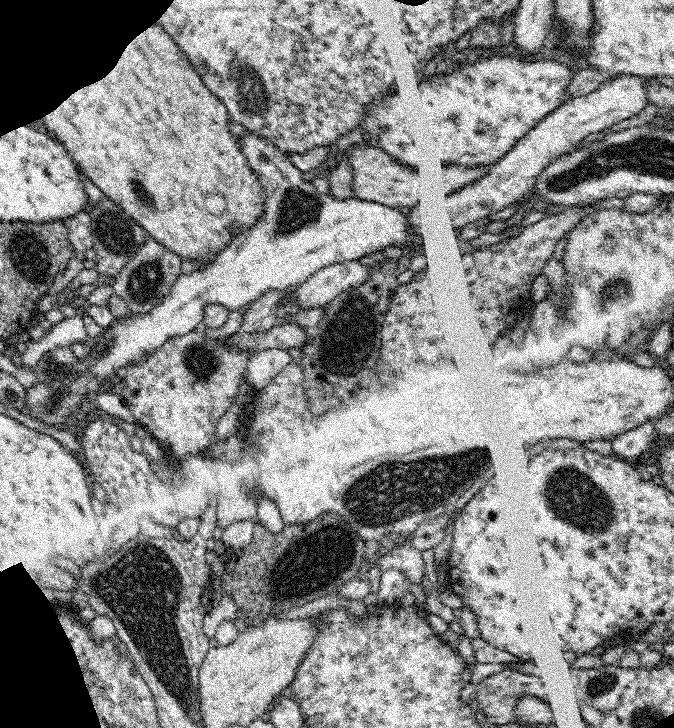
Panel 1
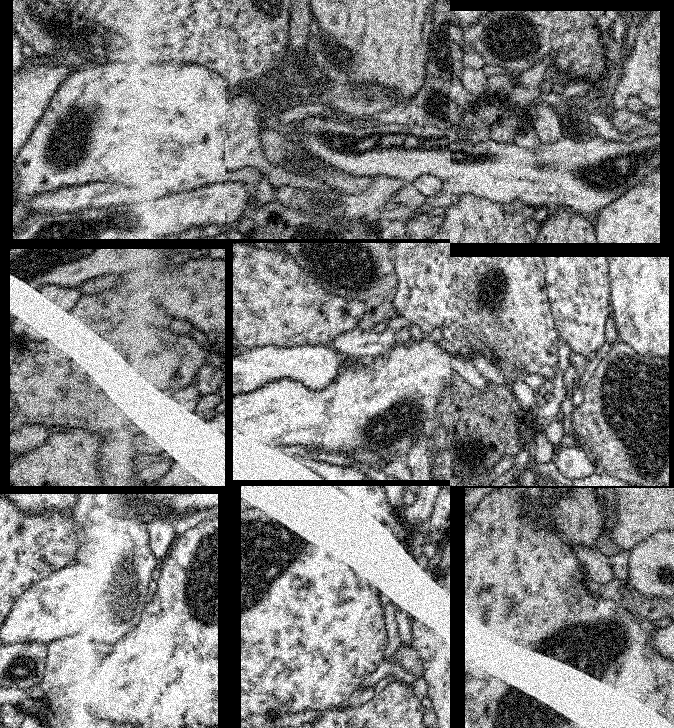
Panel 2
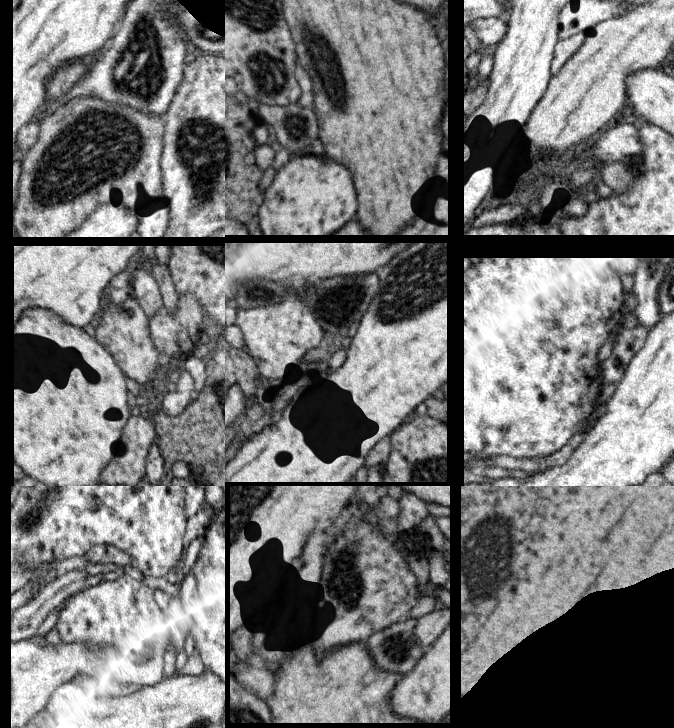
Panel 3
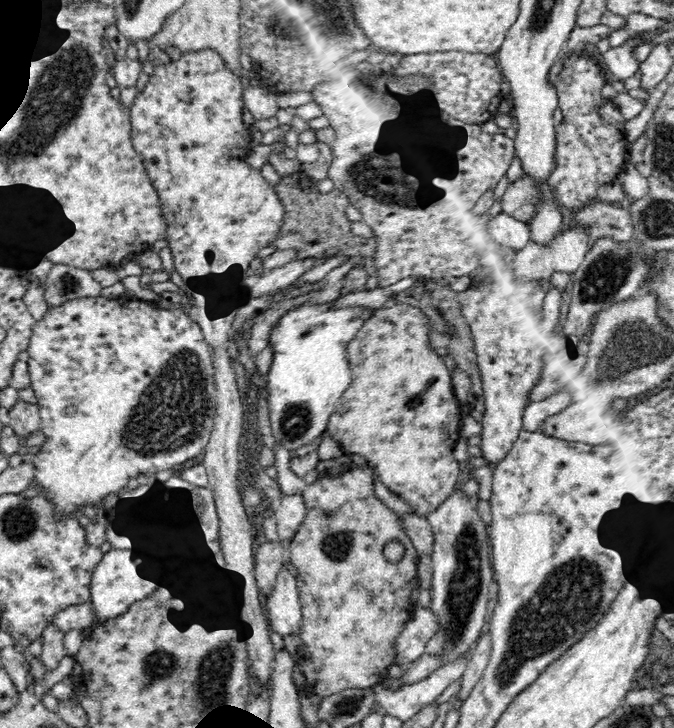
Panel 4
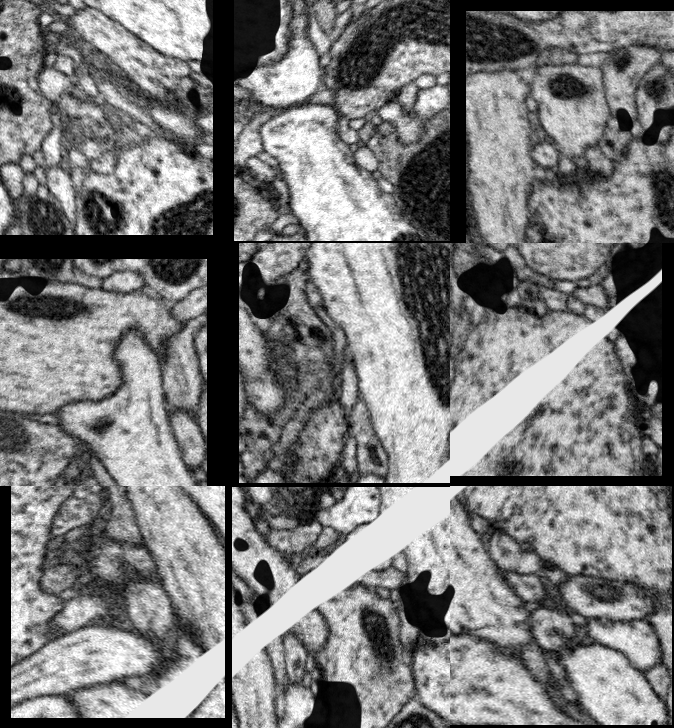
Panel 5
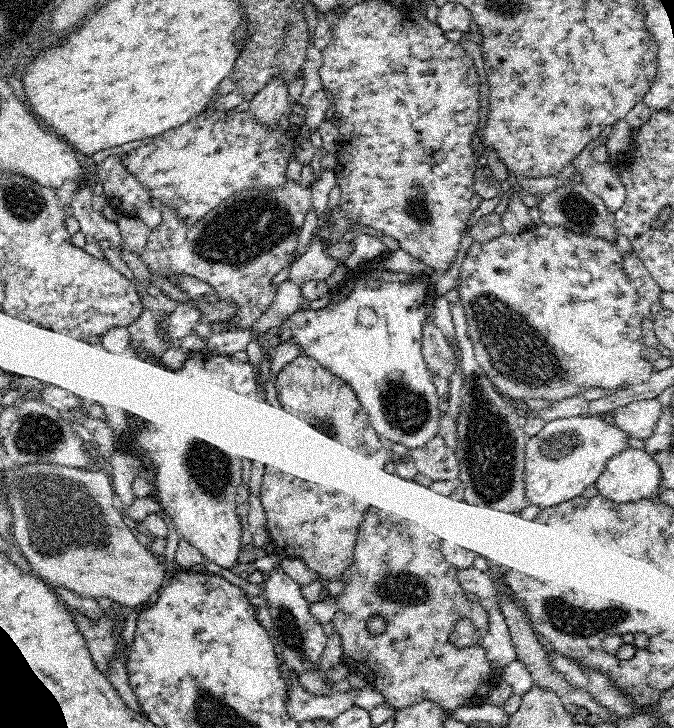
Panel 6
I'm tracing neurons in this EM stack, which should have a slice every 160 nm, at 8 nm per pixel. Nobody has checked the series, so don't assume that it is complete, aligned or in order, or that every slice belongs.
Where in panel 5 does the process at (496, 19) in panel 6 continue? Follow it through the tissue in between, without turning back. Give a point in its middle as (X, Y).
(594, 238)

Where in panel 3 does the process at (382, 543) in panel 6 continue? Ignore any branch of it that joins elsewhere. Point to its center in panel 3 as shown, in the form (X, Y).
(86, 154)

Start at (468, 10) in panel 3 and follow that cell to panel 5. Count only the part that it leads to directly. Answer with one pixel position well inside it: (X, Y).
(359, 504)

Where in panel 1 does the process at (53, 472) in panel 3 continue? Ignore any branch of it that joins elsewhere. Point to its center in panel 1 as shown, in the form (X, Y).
(15, 492)

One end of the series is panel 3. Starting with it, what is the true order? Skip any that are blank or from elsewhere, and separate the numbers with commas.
3, 5, 1, 2, 4, 6

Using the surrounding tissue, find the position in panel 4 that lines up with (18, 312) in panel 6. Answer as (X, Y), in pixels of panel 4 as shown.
(620, 160)

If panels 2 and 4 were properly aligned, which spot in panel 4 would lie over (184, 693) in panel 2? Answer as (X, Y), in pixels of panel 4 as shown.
(52, 445)

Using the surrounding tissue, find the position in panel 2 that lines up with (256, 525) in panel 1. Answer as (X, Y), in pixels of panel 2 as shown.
(507, 391)

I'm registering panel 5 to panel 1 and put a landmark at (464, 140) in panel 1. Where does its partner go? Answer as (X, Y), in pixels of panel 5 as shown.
(131, 542)

